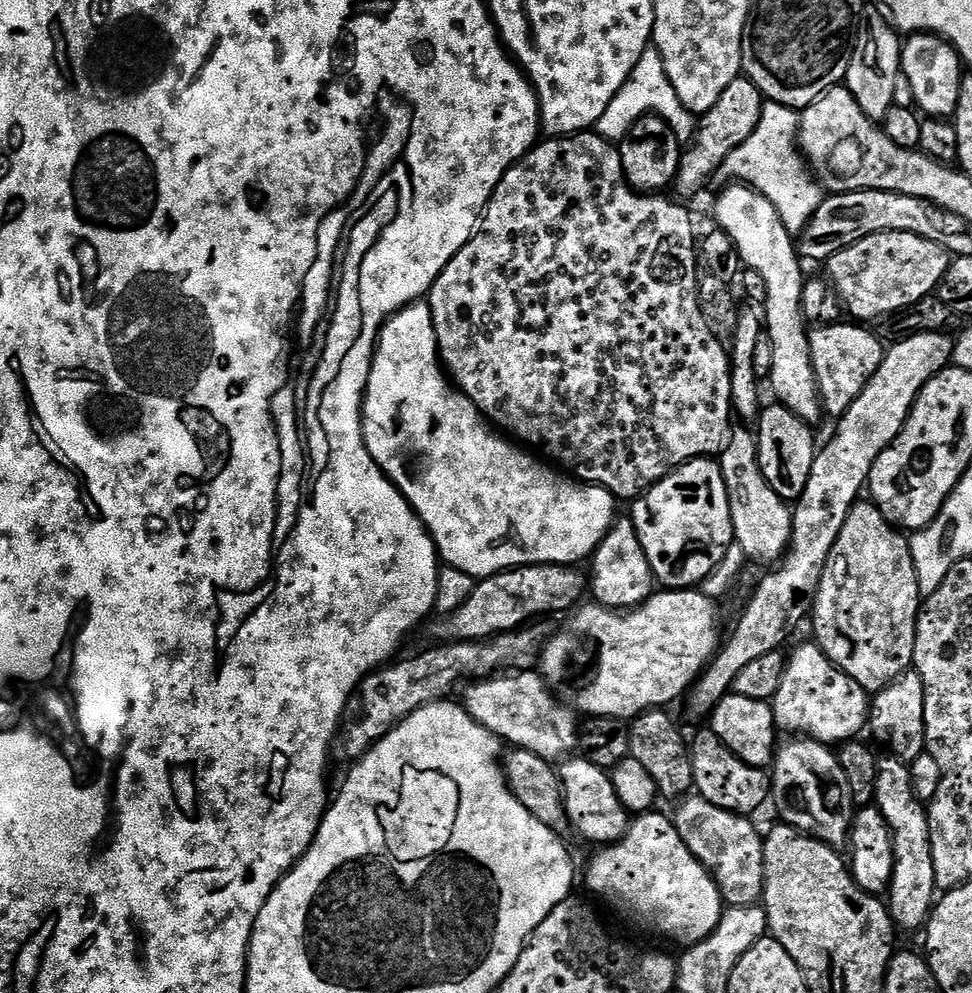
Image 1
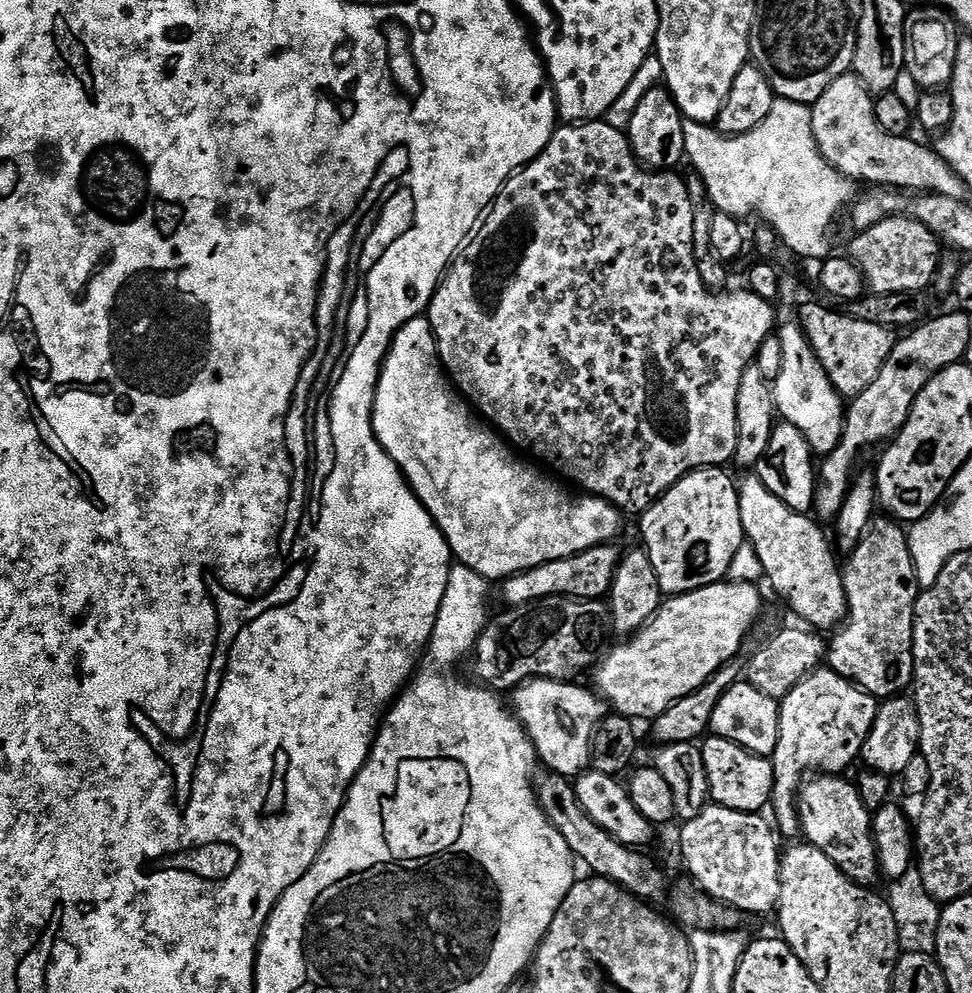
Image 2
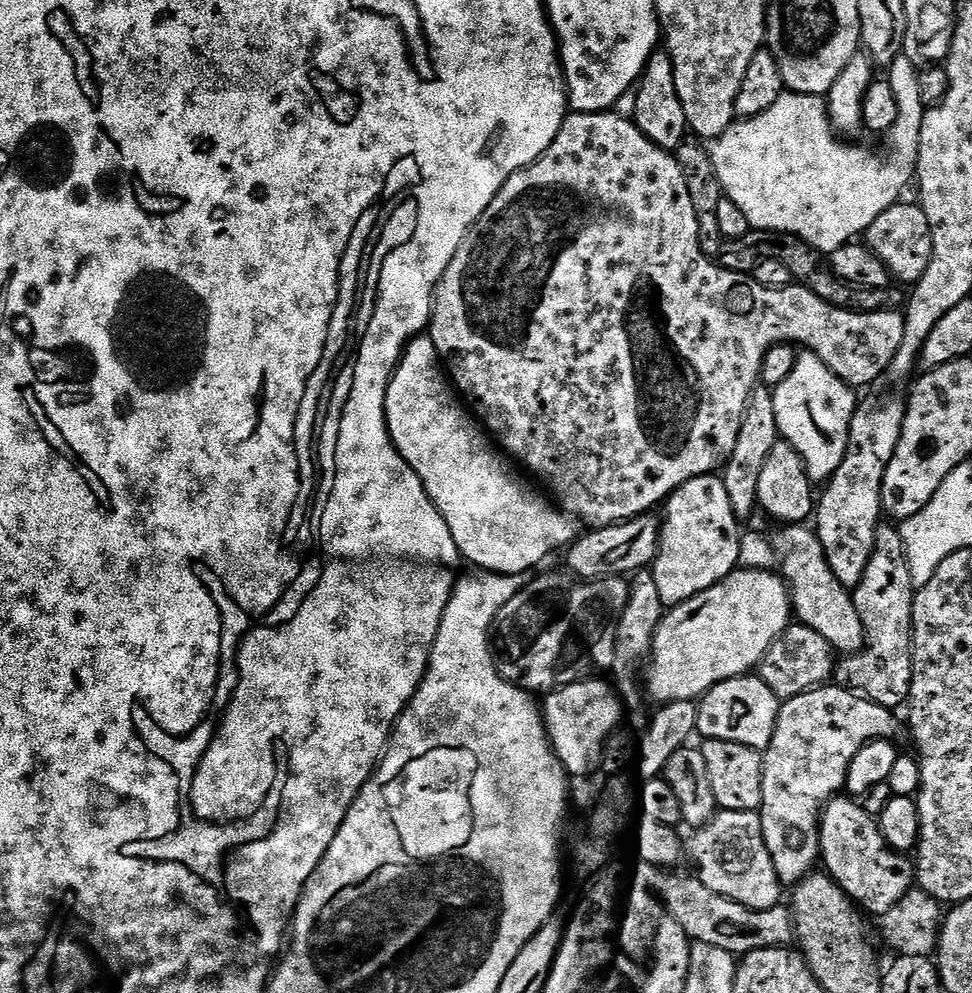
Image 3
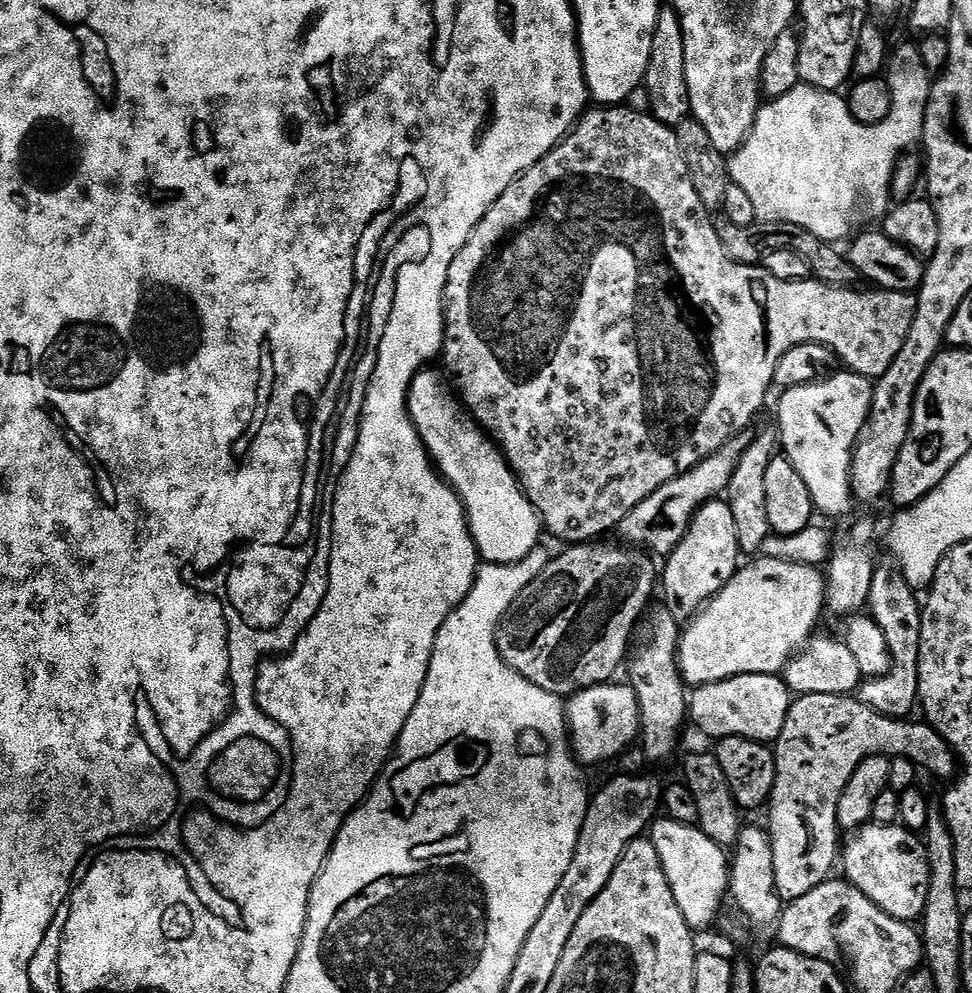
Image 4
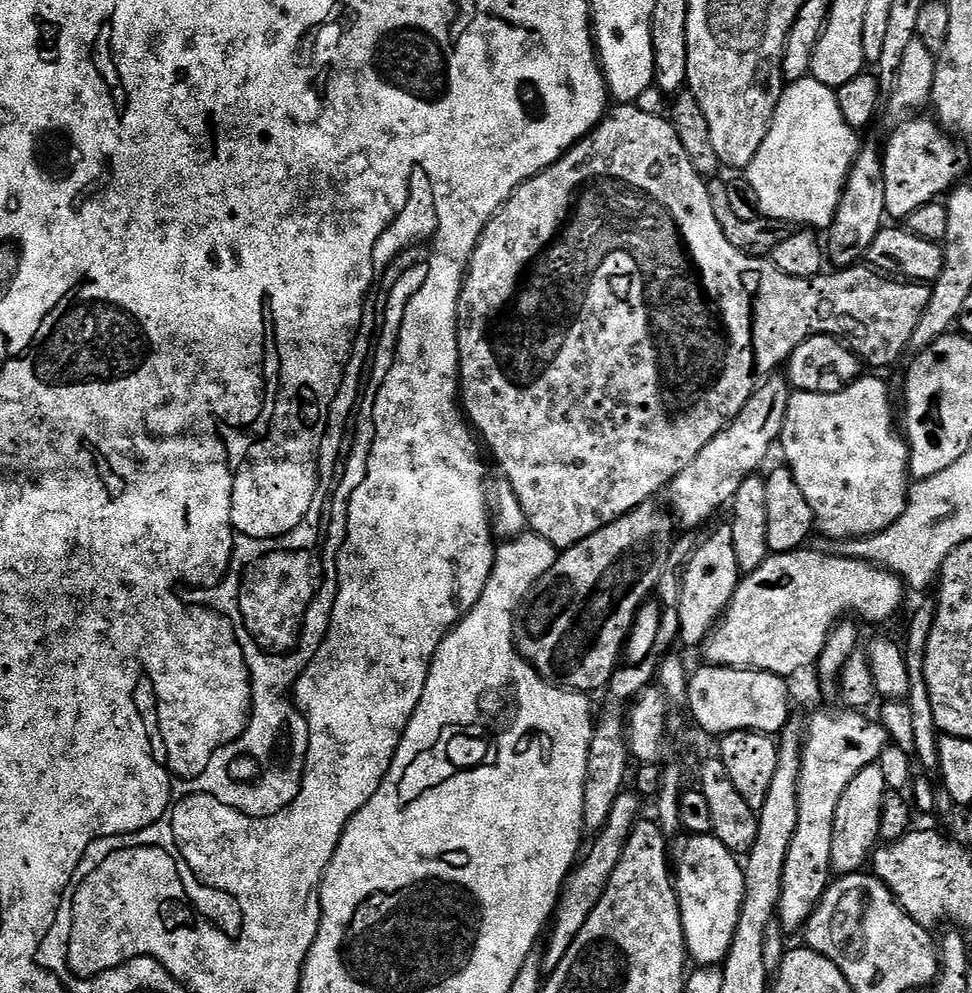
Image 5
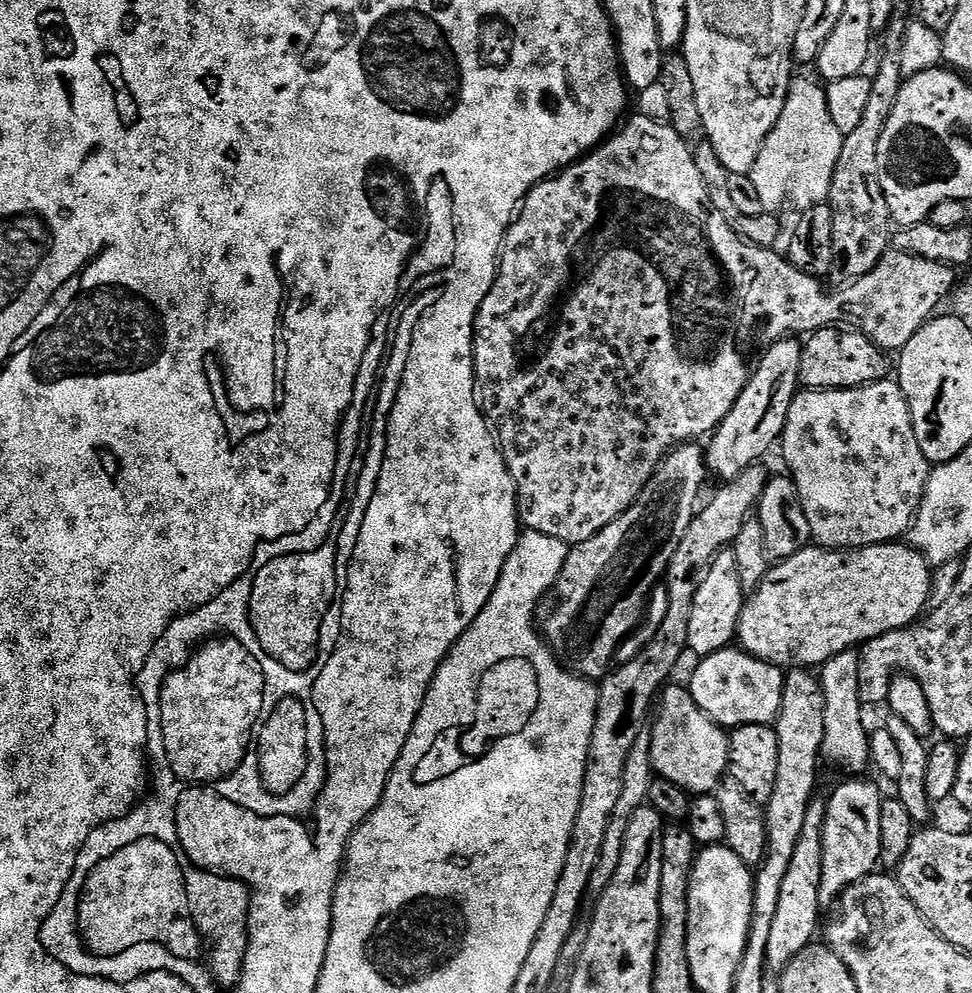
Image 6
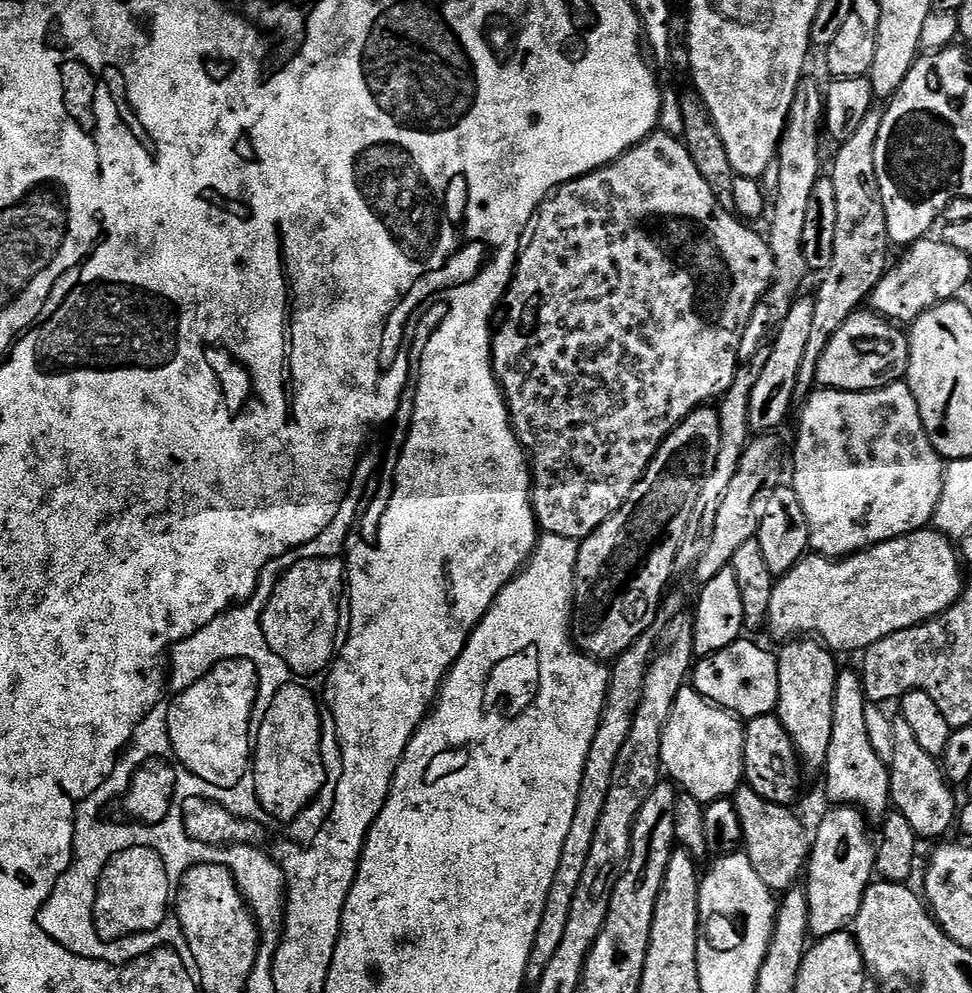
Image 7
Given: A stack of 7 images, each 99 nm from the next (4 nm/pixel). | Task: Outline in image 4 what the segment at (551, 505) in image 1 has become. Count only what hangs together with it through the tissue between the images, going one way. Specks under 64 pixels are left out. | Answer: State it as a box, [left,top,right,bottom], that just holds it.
[408,370,542,564]

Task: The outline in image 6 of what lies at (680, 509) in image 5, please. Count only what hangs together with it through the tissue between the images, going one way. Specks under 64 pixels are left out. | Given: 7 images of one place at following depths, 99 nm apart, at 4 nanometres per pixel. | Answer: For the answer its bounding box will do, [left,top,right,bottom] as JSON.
[706,338,804,482]

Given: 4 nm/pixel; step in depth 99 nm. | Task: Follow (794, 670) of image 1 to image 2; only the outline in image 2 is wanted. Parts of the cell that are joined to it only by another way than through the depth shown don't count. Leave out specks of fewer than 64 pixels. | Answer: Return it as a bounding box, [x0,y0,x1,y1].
[770,666,878,836]

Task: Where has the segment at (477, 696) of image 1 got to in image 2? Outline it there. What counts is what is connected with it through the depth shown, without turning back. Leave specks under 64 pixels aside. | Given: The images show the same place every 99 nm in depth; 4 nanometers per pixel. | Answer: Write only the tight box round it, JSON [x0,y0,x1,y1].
[511,678,606,778]

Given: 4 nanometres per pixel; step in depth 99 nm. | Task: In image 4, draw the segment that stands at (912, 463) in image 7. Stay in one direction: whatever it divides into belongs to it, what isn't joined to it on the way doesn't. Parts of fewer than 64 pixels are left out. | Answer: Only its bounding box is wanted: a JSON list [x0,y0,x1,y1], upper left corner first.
[780,370,873,516]

